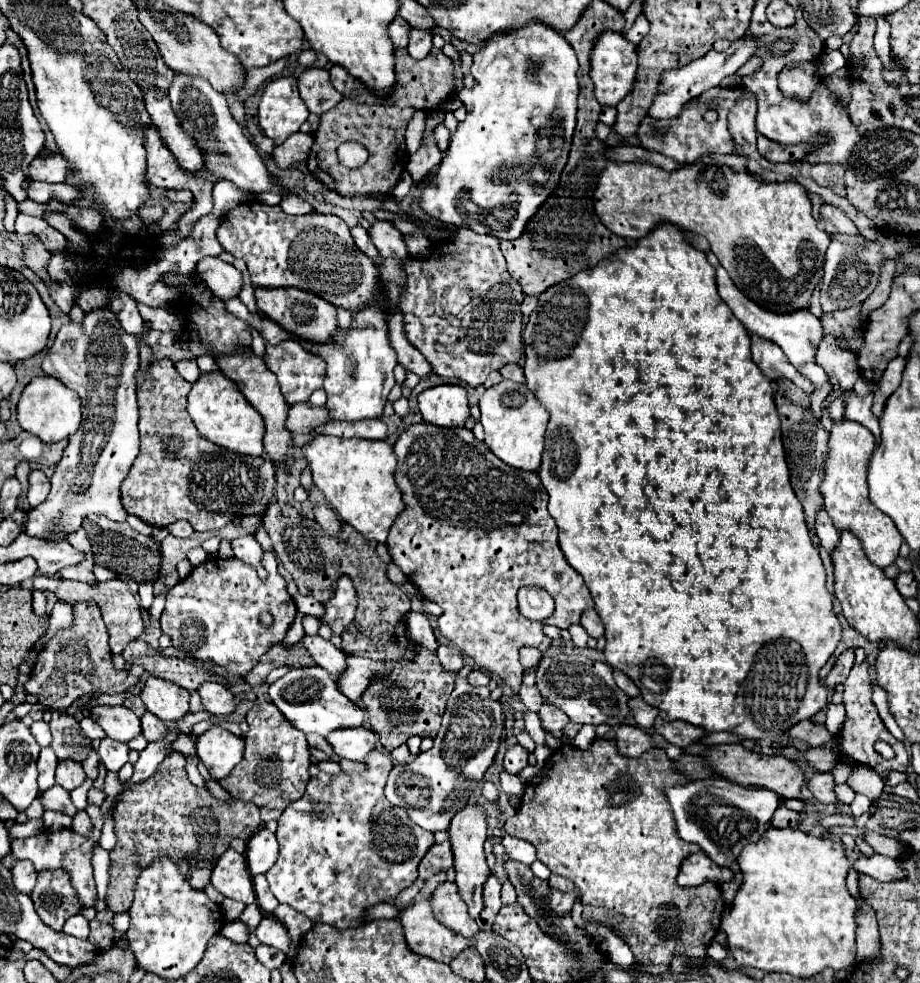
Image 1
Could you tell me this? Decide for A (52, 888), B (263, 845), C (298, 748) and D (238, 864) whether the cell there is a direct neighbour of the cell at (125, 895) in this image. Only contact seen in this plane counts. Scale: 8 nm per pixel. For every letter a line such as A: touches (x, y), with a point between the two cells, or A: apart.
A: apart
B: touches (255, 833)
C: touches (254, 805)
D: touches (215, 863)

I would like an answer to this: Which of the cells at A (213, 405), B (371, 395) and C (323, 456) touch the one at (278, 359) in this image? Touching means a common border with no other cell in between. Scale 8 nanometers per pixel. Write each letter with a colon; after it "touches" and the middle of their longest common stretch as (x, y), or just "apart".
A: apart
B: touches (320, 357)
C: apart

